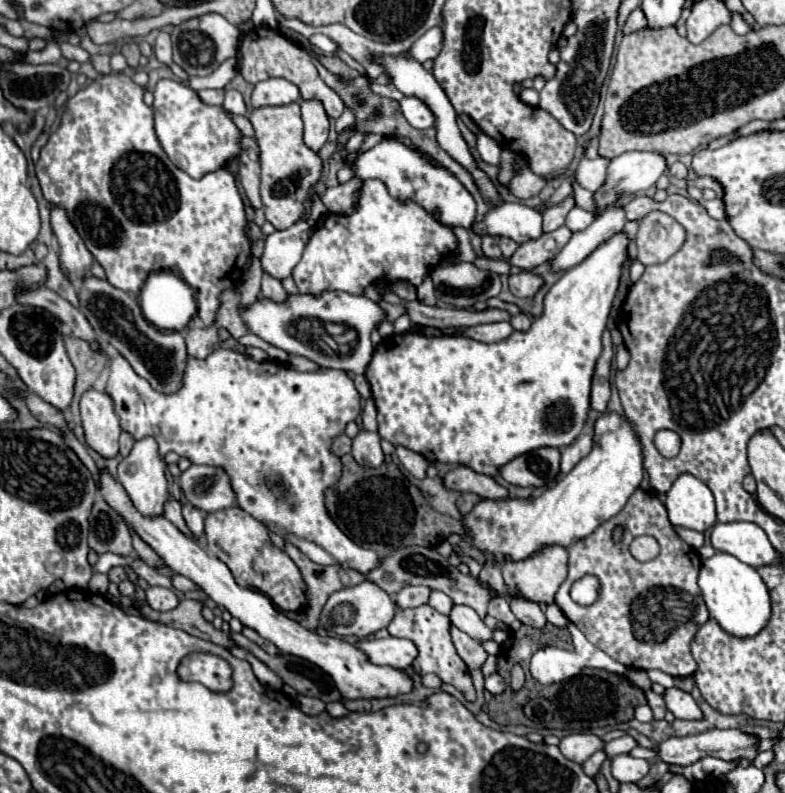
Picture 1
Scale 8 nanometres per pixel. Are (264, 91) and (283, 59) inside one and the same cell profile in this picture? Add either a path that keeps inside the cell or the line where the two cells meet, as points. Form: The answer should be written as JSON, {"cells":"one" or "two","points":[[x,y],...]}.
{"cells":"two","points":[[254,85],[257,82],[267,80],[267,78],[285,78],[285,80],[289,80],[289,82],[292,82],[299,89],[300,101]]}

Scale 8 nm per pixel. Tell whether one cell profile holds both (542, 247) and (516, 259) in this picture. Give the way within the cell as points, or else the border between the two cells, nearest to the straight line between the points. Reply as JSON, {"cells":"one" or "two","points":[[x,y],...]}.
{"cells":"one","points":[[530,258]]}

